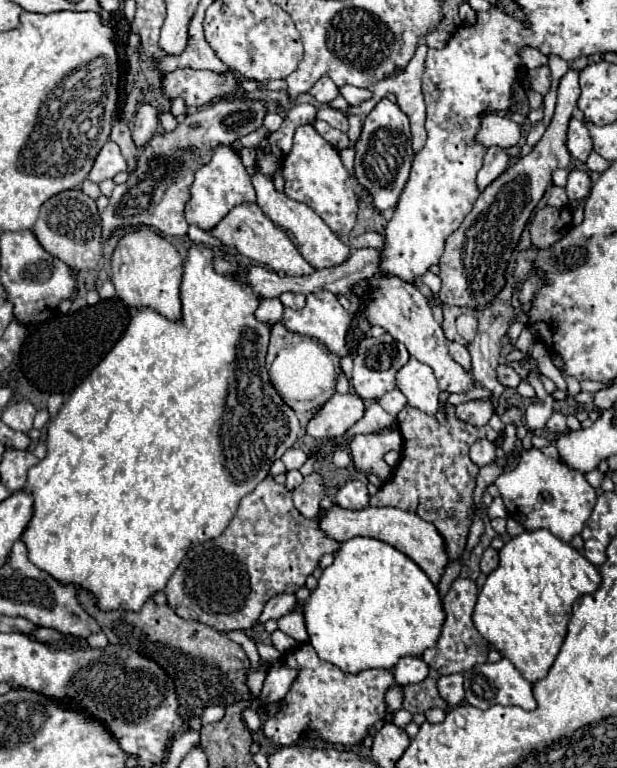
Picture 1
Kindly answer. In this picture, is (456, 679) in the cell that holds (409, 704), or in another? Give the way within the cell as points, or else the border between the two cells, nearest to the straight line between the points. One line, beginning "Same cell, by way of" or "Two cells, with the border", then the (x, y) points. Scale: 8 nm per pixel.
Two cells, with the border (441, 677), (438, 680), (438, 690), (440, 696), (449, 704), (450, 708)

